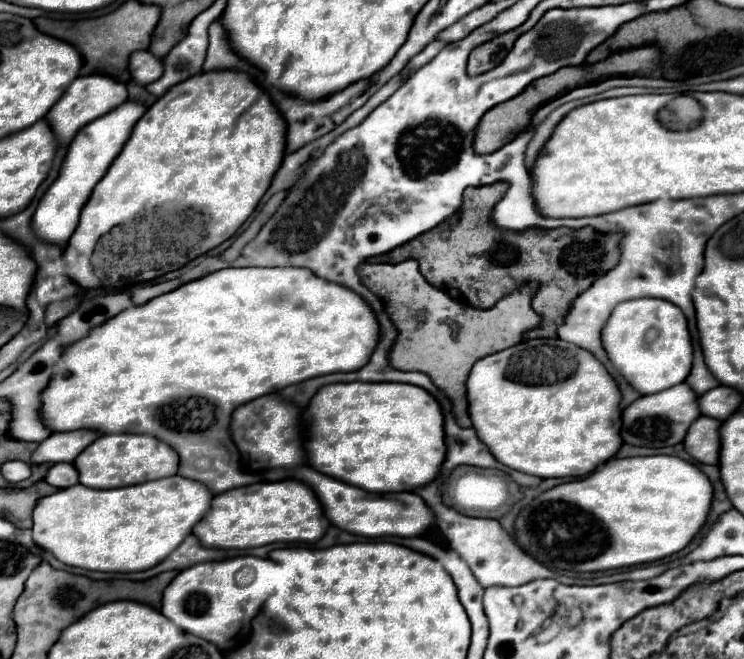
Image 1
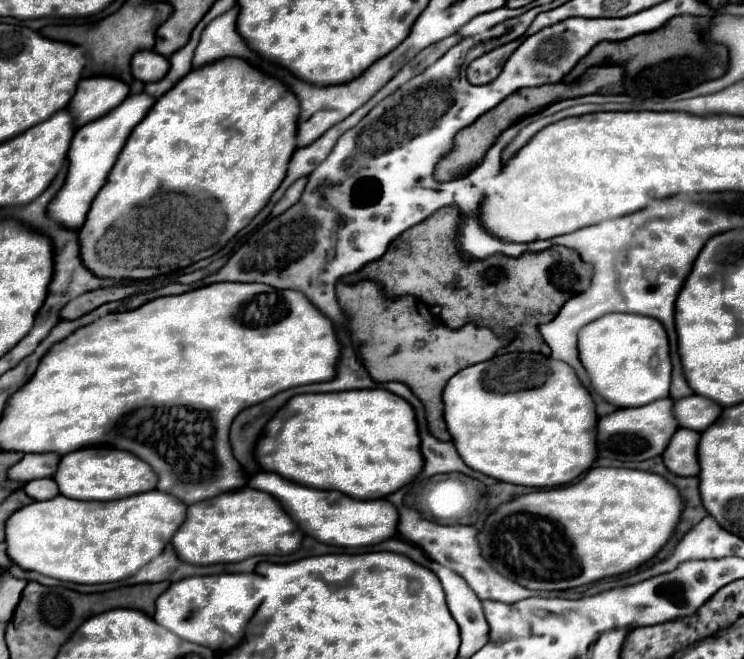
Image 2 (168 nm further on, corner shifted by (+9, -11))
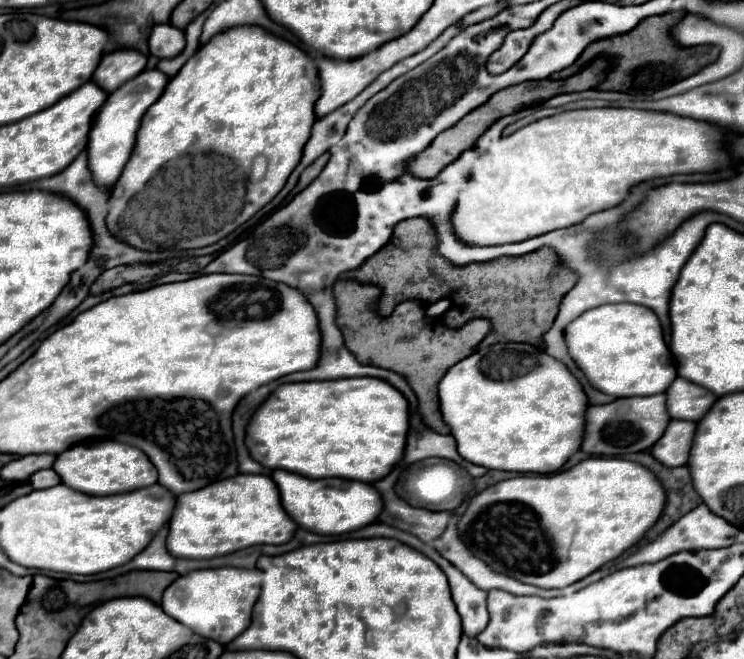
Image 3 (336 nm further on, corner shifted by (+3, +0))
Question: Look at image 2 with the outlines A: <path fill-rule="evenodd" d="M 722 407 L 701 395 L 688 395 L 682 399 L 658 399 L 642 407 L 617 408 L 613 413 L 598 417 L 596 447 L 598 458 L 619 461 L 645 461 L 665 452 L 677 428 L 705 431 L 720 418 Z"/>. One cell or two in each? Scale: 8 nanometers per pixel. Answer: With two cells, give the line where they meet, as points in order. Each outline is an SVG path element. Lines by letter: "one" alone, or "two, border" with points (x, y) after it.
A: two, border (673, 400), (672, 415), (678, 427)

